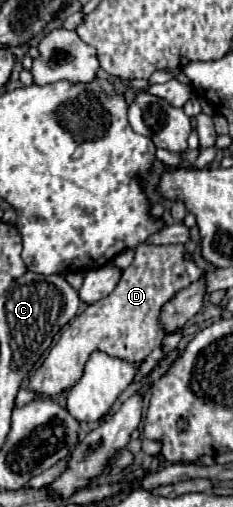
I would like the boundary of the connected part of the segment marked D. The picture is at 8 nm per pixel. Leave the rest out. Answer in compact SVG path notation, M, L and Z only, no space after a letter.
M139 244L133 264L123 270L115 290L107 298L87 306L73 322L69 322L59 342L45 358L43 366L31 376L29 386L41 396L55 396L63 390L69 390L75 386L75 382L79 382L79 374L83 374L83 366L95 350L103 350L105 354L123 358L125 362L143 362L165 338L165 330L159 324L159 312L163 304L167 304L179 290L187 288L203 274L195 262L183 258L183 250L185 248L181 244Z

